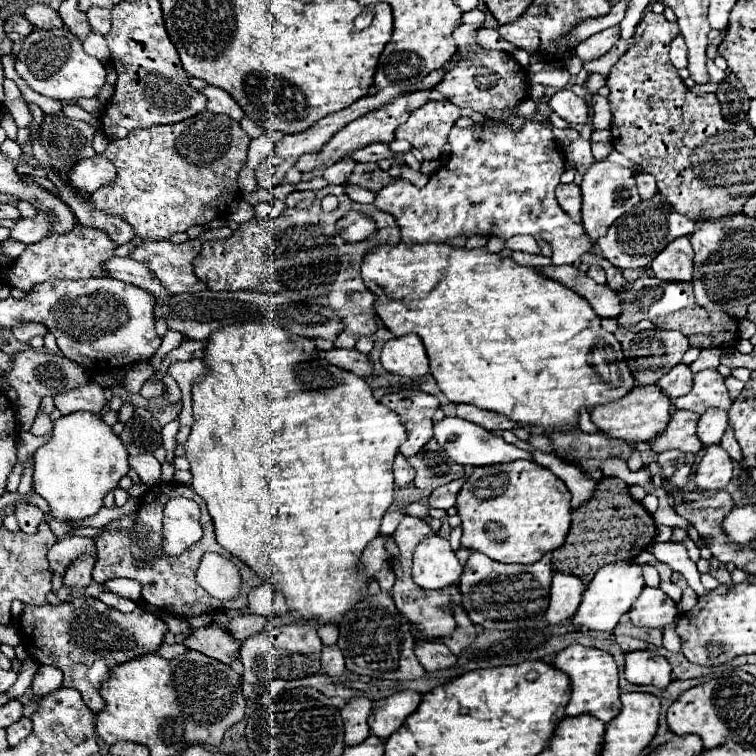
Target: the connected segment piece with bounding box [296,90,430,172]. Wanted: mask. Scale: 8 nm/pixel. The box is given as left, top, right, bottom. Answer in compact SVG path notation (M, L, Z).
M408 90L406 94L402 94L400 98L392 100L390 104L384 104L382 108L372 110L372 112L364 114L362 118L358 118L358 120L350 122L348 126L344 126L340 132L336 132L336 134L324 144L324 148L322 148L320 152L300 156L296 168L302 170L302 172L312 172L312 170L318 168L318 166L326 166L326 164L332 164L332 162L336 162L336 160L340 160L340 158L346 158L346 156L350 156L352 152L360 150L360 148L364 148L364 146L368 146L368 144L372 144L372 142L382 142L382 144L392 142L396 128L408 120L408 116L410 116L412 110L418 110L418 108L424 106L428 100L430 100L430 96L428 96L426 90Z

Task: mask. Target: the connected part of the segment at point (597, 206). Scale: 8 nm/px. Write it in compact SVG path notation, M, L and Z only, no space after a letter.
M594 162L586 174L582 176L582 228L586 232L586 236L590 238L592 244L596 244L598 238L602 238L602 234L606 234L606 230L616 222L616 218L620 218L624 212L628 212L632 206L636 206L640 202L640 194L634 182L634 174L632 170L614 164L614 162Z

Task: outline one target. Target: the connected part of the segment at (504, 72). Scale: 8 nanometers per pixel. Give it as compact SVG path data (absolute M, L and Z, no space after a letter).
M461 24L453 32L461 60L456 66L450 66L444 80L438 84L438 92L460 108L472 108L484 114L486 126L494 126L494 122L504 122L506 126L510 126L510 130L520 130L524 118L516 116L514 110L530 96L528 72L514 60L512 54L500 50L486 50L474 43L475 32L482 27L484 25Z

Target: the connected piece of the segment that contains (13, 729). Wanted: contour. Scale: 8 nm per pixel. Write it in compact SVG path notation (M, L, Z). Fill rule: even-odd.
M22 716L18 722L14 722L12 726L6 728L6 734L8 734L8 744L10 746L16 746L22 738L26 738L28 734L32 732L32 720Z

